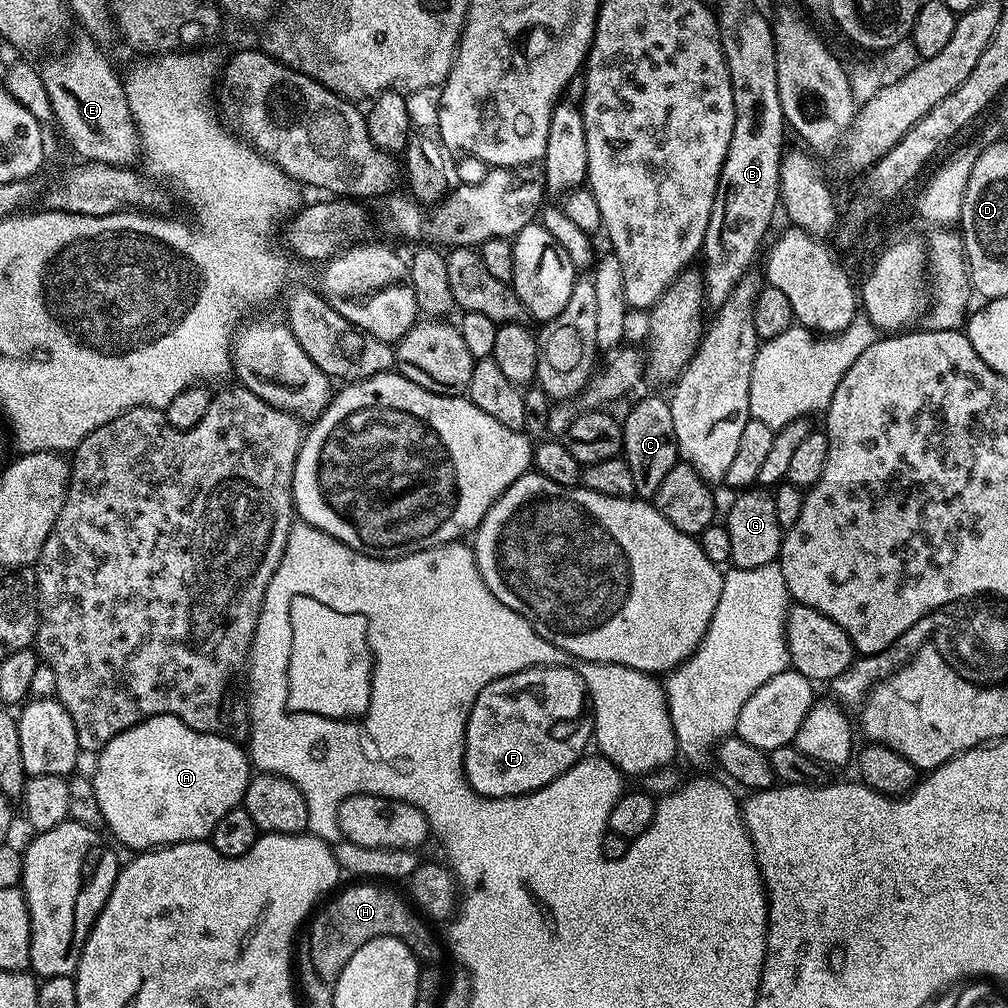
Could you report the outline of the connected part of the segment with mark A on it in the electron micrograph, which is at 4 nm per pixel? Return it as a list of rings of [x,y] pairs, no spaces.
[[[151,716],[130,726],[130,730],[122,730],[106,742],[95,760],[96,769],[91,769],[90,775],[102,818],[107,831],[116,835],[115,843],[129,850],[151,850],[187,840],[207,841],[218,821],[243,805],[250,779],[250,757],[241,745],[239,748],[224,734],[194,730],[176,716]]]

